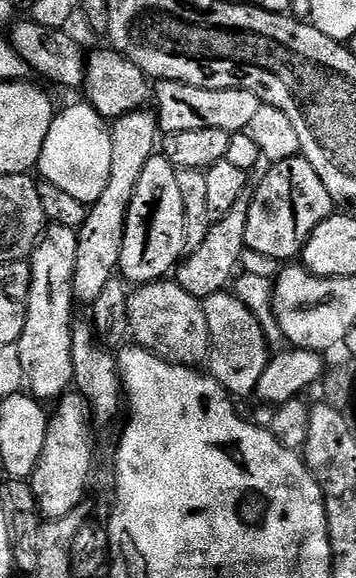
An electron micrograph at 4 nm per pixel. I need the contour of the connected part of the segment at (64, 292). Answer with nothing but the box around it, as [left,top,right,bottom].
[18,225,78,399]

